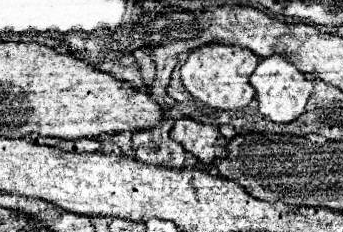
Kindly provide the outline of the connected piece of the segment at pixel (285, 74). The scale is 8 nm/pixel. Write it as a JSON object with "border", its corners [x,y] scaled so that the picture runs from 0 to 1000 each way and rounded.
{"border":[[[819,237],[773,246],[732,323],[732,366],[743,375],[743,418],[755,435],[755,478],[767,504],[784,504],[802,530],[848,530],[860,522],[895,453],[895,427],[913,392],[913,358],[872,306],[860,280]]]}

